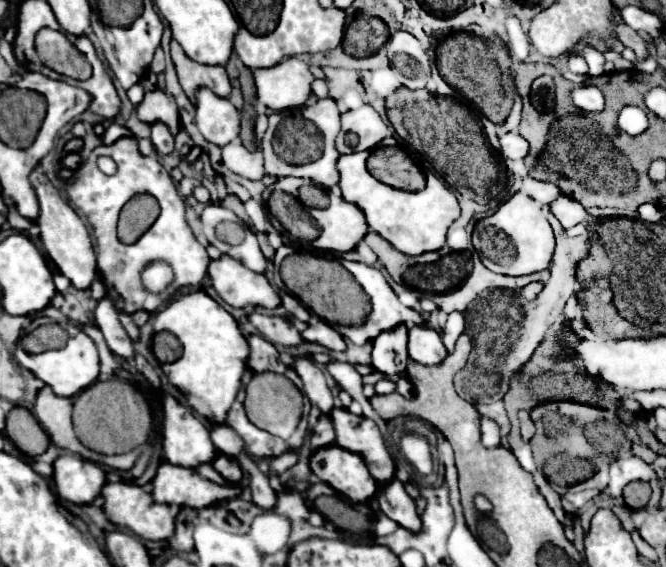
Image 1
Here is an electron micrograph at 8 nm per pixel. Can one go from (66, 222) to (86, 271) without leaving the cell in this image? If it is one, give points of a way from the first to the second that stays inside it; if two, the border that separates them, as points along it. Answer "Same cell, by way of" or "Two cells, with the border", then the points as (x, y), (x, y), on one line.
Same cell, by way of (69, 248)

